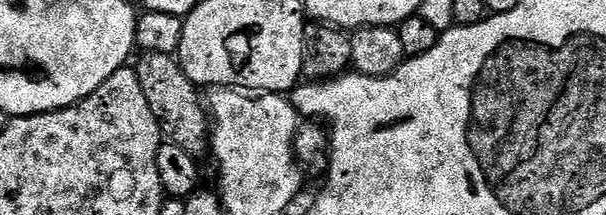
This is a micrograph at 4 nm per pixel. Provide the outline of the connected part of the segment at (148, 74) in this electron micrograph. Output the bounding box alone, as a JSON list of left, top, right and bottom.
[136,52,212,158]

